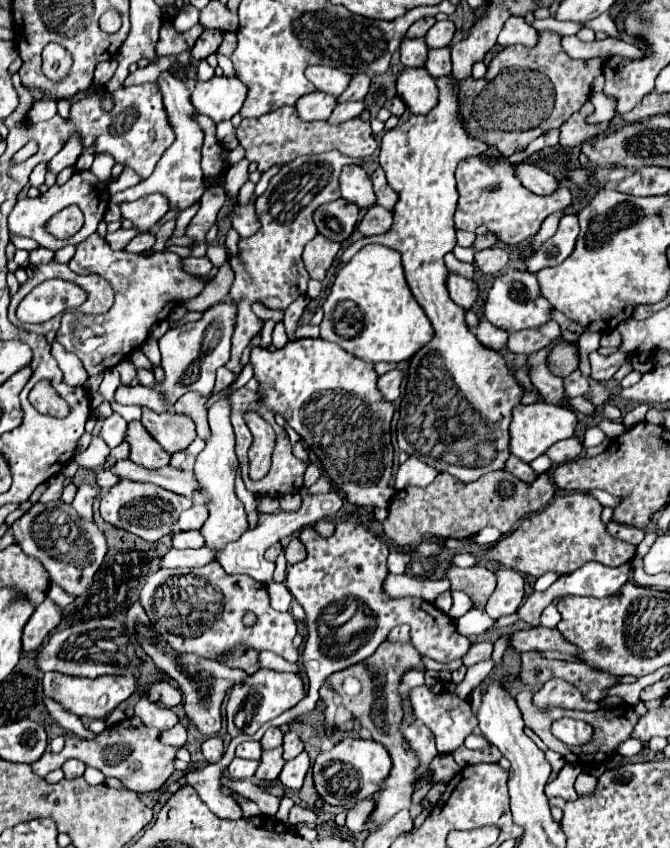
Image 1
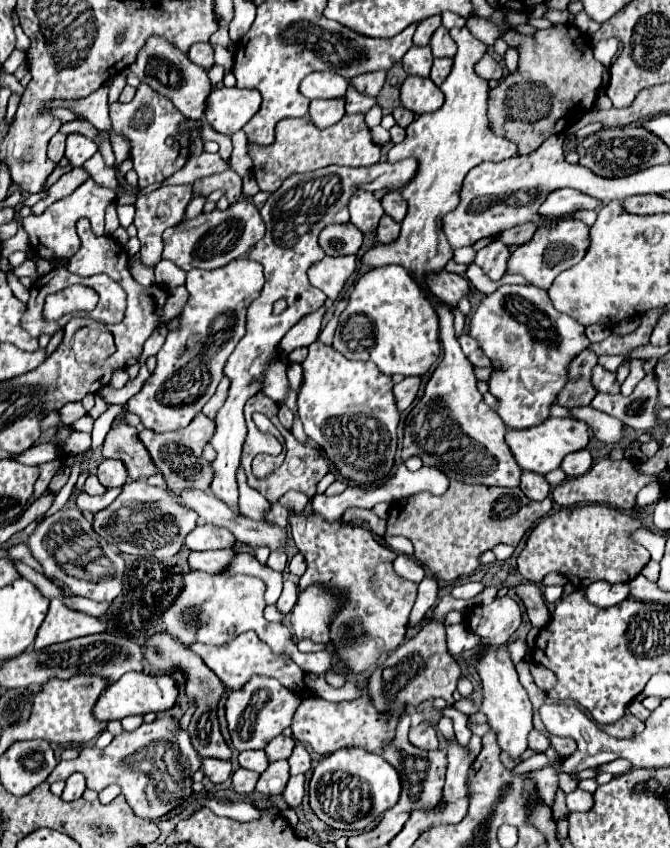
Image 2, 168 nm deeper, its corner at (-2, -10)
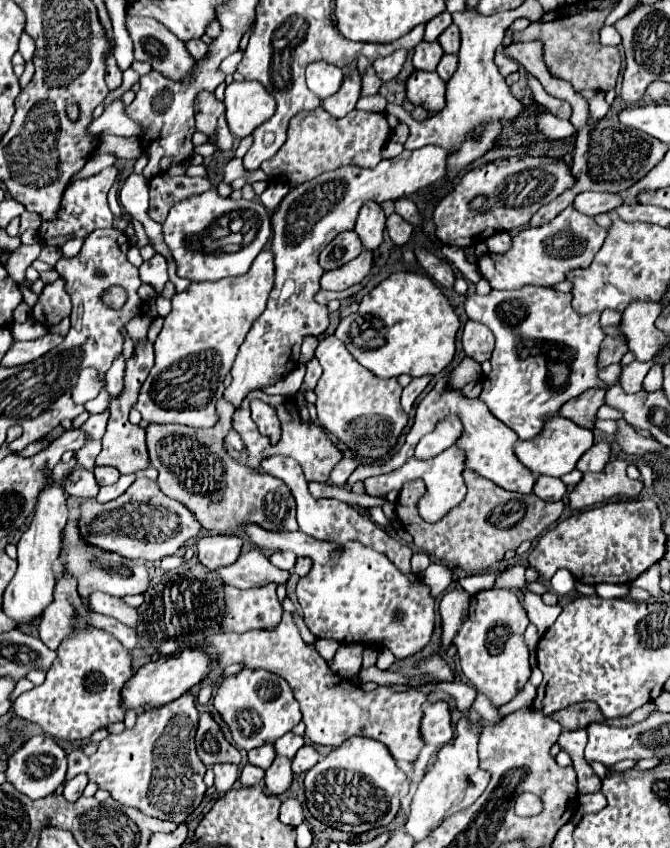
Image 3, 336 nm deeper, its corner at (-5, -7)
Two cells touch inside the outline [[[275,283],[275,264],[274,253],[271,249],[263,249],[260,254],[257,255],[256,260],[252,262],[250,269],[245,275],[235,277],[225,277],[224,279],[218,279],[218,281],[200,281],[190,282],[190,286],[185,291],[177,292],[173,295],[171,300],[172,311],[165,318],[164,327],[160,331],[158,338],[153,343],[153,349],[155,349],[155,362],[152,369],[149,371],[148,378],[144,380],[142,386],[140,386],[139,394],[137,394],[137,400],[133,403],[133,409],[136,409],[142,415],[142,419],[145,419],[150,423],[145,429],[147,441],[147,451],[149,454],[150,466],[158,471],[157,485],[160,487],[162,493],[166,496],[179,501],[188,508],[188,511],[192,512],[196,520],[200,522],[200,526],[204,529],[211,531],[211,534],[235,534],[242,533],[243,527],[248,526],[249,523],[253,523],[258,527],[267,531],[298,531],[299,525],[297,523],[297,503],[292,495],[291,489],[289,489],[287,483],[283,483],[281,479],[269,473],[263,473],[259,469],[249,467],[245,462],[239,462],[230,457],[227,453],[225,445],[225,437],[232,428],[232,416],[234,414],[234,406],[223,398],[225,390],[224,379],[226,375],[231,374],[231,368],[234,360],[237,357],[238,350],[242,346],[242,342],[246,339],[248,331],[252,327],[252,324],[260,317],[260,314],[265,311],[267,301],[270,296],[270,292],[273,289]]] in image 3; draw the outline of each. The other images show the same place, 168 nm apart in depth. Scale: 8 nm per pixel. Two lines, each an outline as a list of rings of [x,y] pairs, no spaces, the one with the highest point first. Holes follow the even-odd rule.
[[[263,249],[260,254],[257,255],[256,260],[252,262],[250,269],[245,275],[235,277],[225,277],[224,279],[218,279],[218,281],[200,281],[190,282],[190,286],[185,291],[177,292],[173,295],[171,300],[172,311],[165,318],[164,327],[160,331],[158,338],[153,343],[153,349],[155,349],[155,362],[152,369],[149,371],[148,378],[144,380],[142,386],[140,386],[139,394],[137,394],[137,400],[133,403],[133,409],[136,409],[142,415],[142,419],[145,419],[150,424],[179,424],[187,425],[192,428],[211,428],[215,427],[218,414],[216,410],[217,402],[223,398],[225,390],[224,379],[226,375],[231,374],[231,368],[234,360],[237,357],[238,350],[242,346],[242,342],[246,339],[248,331],[252,327],[252,324],[260,317],[260,314],[265,311],[267,301],[270,296],[270,292],[273,289],[275,283],[275,264],[274,253],[271,249]]]
[[[221,398],[216,405],[218,420],[215,427],[192,428],[179,424],[149,424],[145,429],[150,466],[158,471],[157,485],[166,496],[179,501],[192,512],[200,526],[211,534],[242,533],[243,527],[253,523],[267,531],[298,531],[297,503],[287,483],[269,473],[249,467],[230,457],[225,437],[232,428],[234,406]]]

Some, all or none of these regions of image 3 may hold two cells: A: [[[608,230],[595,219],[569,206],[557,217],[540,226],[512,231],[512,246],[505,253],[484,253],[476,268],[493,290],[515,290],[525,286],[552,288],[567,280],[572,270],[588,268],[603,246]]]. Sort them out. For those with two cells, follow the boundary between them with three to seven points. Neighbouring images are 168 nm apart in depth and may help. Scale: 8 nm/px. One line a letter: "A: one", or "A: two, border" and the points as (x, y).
A: one

